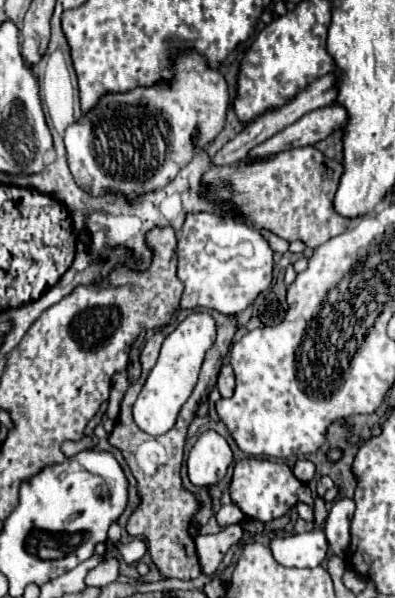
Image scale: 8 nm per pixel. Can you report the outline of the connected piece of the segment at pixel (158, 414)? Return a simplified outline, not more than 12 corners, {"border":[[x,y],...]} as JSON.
{"border":[[194,312],[164,340],[136,404],[146,434],[166,434],[214,344]]}

